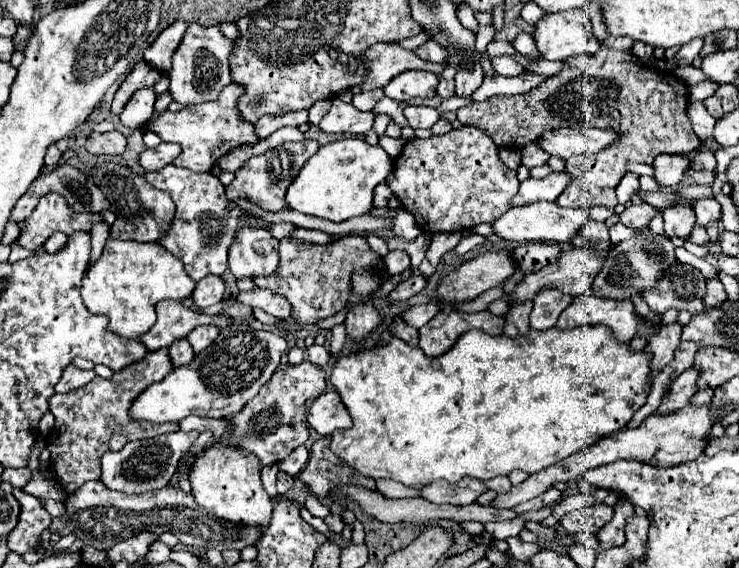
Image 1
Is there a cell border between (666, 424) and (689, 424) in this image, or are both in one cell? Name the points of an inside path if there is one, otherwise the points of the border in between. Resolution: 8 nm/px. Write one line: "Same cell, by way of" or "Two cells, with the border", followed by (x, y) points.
Same cell, by way of (678, 423)

